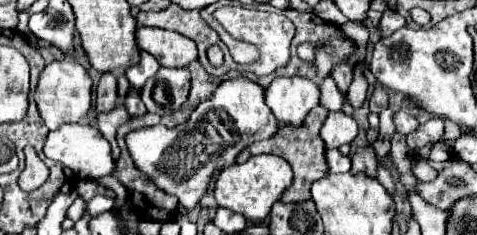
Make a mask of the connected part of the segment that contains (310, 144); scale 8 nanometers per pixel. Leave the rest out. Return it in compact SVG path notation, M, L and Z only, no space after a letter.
M317 106L313 108L305 122L295 128L295 126L281 126L273 138L269 140L263 140L263 142L253 142L249 148L245 148L235 160L237 164L243 164L247 158L255 156L255 154L275 154L275 156L281 156L285 158L289 164L291 164L291 170L293 170L293 184L283 192L281 200L283 202L301 202L301 200L309 200L311 198L311 184L319 178L323 178L327 174L327 162L325 162L325 144L321 142L319 138L319 128L321 128L321 122L325 122L327 118L327 110L323 106Z

